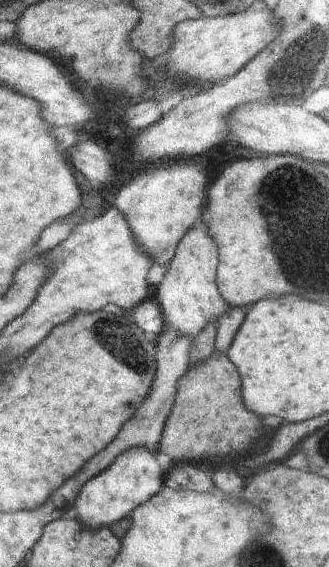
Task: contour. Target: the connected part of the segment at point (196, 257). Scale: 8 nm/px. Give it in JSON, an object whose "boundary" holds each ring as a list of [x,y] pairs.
{"boundary":[[[205,219],[187,230],[177,244],[174,256],[162,282],[158,284],[158,301],[165,321],[165,328],[173,328],[180,334],[196,336],[206,323],[228,312],[228,303],[219,293],[216,271],[219,264],[217,242],[209,233]]]}

